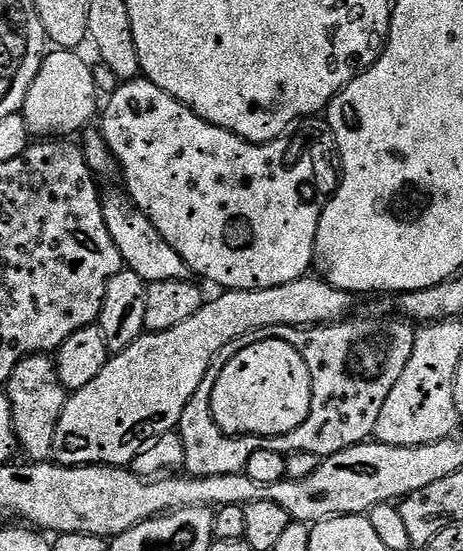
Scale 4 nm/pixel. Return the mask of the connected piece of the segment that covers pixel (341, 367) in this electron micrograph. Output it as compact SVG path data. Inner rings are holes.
M352 314L344 319L342 323L328 323L314 327L263 327L259 331L251 331L248 335L243 335L239 339L233 340L229 345L222 347L215 360L209 365L197 393L193 393L189 405L185 405L185 413L181 413L181 421L177 430L181 441L185 445L183 471L188 476L197 479L201 477L221 477L222 475L241 475L247 470L249 457L253 457L253 453L261 453L261 449L273 449L284 453L304 451L305 453L326 457L341 453L358 443L368 442L375 434L377 417L381 417L381 408L385 406L385 397L389 397L389 389L393 389L393 385L397 385L401 372L405 370L405 365L409 365L409 357L413 357L413 341L415 340L416 328L403 317L394 319L391 315L359 314ZM271 333L279 333L281 337L287 337L289 341L293 341L293 347L297 351L303 351L305 357L309 359L311 387L313 387L311 393L315 395L313 409L311 409L305 425L297 433L293 433L285 439L277 439L277 441L259 441L259 439L227 441L227 439L219 439L217 429L215 429L215 425L209 417L209 407L207 407L209 405L209 391L213 387L213 381L215 381L217 373L221 371L221 367L225 365L225 361L237 349L241 349L241 347L245 347L253 341L259 341L261 337L267 337Z

